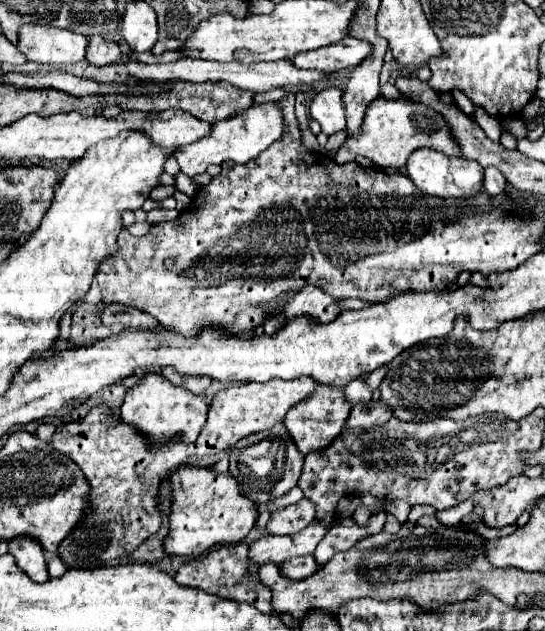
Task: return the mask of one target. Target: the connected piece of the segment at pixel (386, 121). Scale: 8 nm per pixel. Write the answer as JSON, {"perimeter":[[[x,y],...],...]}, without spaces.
{"perimeter":[[[378,97],[376,101],[372,101],[372,105],[366,111],[360,137],[358,139],[348,137],[346,145],[342,149],[338,149],[334,159],[338,161],[338,164],[344,164],[354,161],[356,157],[368,157],[374,163],[378,163],[378,167],[398,169],[398,167],[404,167],[408,155],[420,147],[436,149],[436,151],[442,151],[452,157],[462,155],[460,145],[454,139],[448,121],[438,111],[434,111],[432,107],[428,107],[424,103],[414,103],[408,99],[394,101],[394,99]]]}

